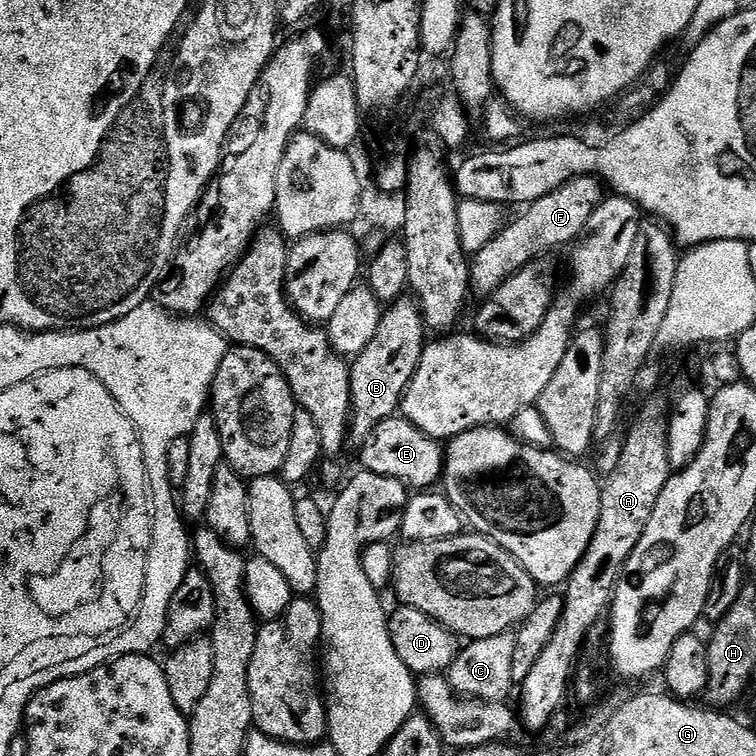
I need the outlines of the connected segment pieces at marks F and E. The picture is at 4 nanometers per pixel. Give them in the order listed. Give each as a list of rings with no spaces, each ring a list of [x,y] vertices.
[[[595,175],[575,176],[570,182],[558,186],[554,194],[546,194],[546,198],[538,198],[527,205],[517,220],[509,219],[500,233],[471,257],[471,291],[475,295],[477,292],[480,298],[487,298],[516,272],[539,261],[543,252],[552,252],[563,244],[575,245],[586,230],[586,222],[590,222],[590,214],[594,214],[594,210],[600,205],[600,188],[602,189],[601,181]]]
[[[399,415],[378,422],[374,430],[359,445],[360,465],[366,472],[382,474],[407,484],[412,490],[428,490],[441,483],[444,474],[444,453],[441,441],[433,440],[418,426]]]

